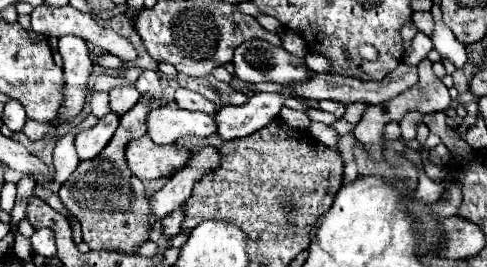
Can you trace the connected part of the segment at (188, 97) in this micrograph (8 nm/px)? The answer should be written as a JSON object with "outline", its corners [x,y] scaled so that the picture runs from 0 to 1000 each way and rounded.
{"outline":[[[378,330],[361,337],[357,375],[378,412],[411,412],[411,419],[423,419],[423,427],[439,427],[444,419],[444,397],[431,375],[423,375],[415,352],[394,345],[394,337],[378,337]]]}

